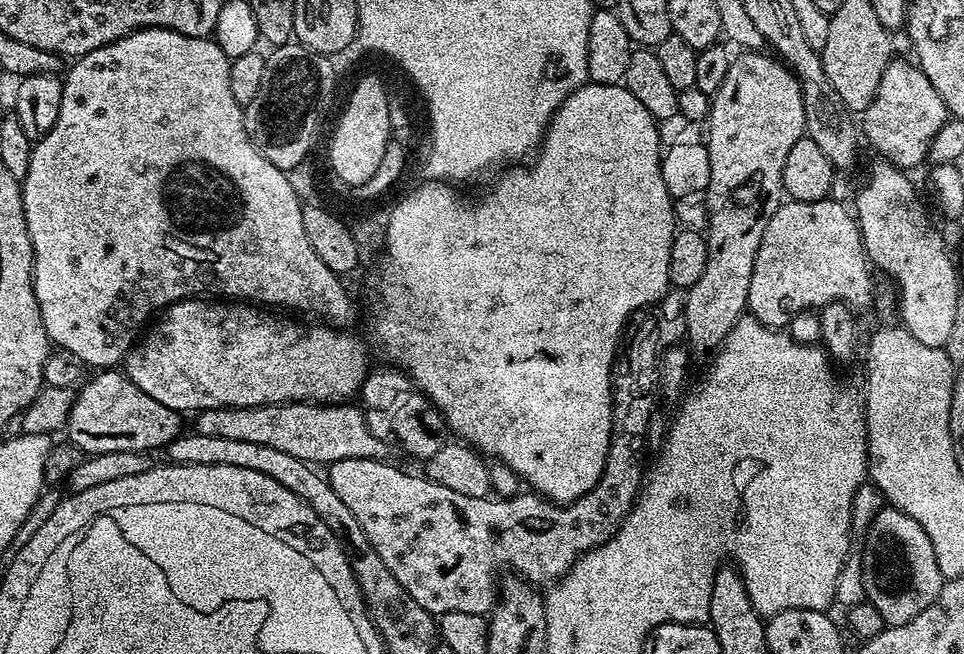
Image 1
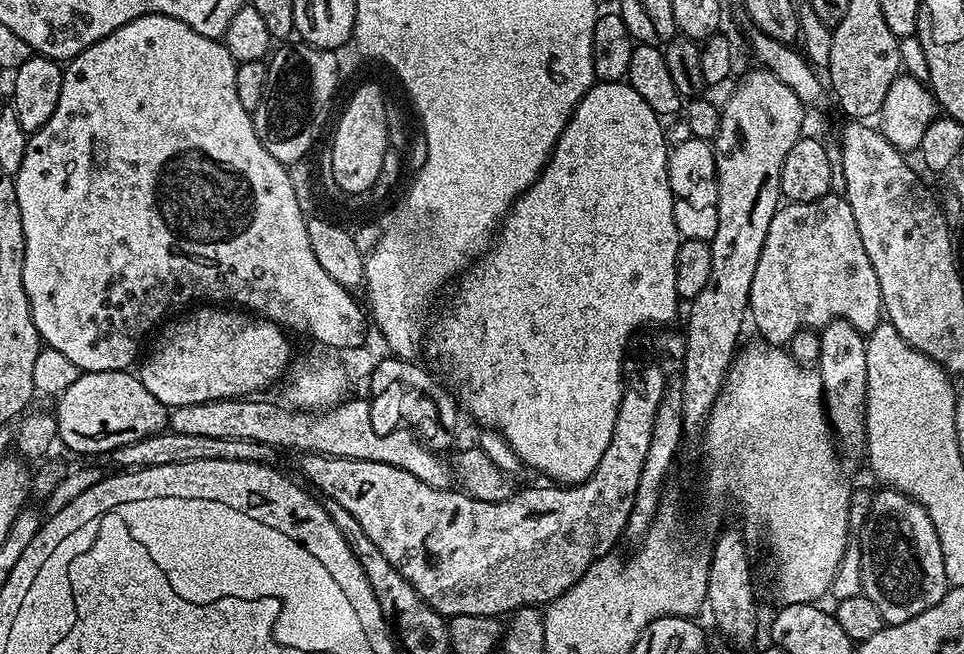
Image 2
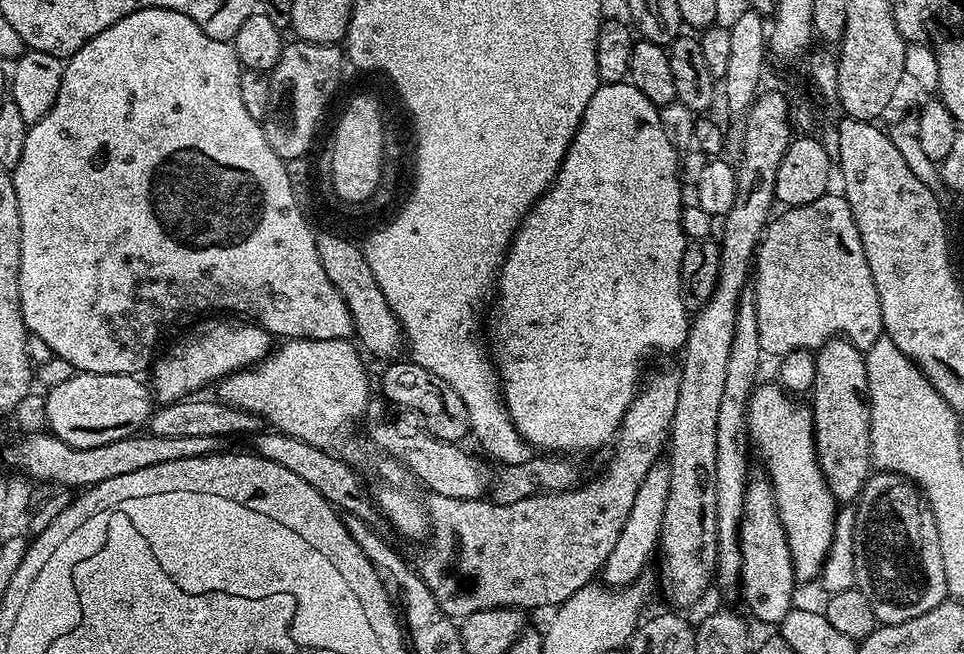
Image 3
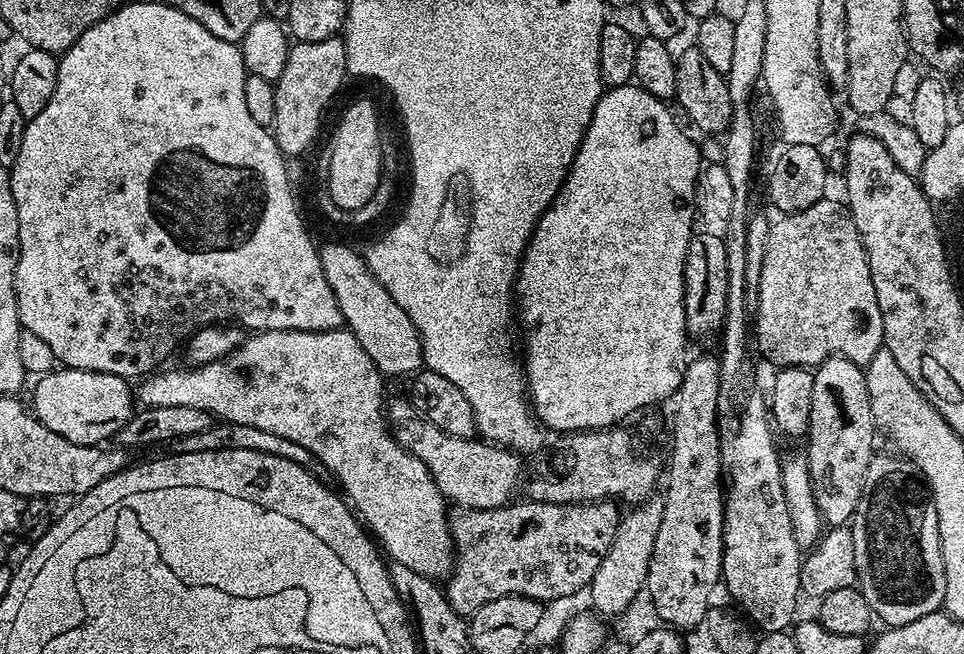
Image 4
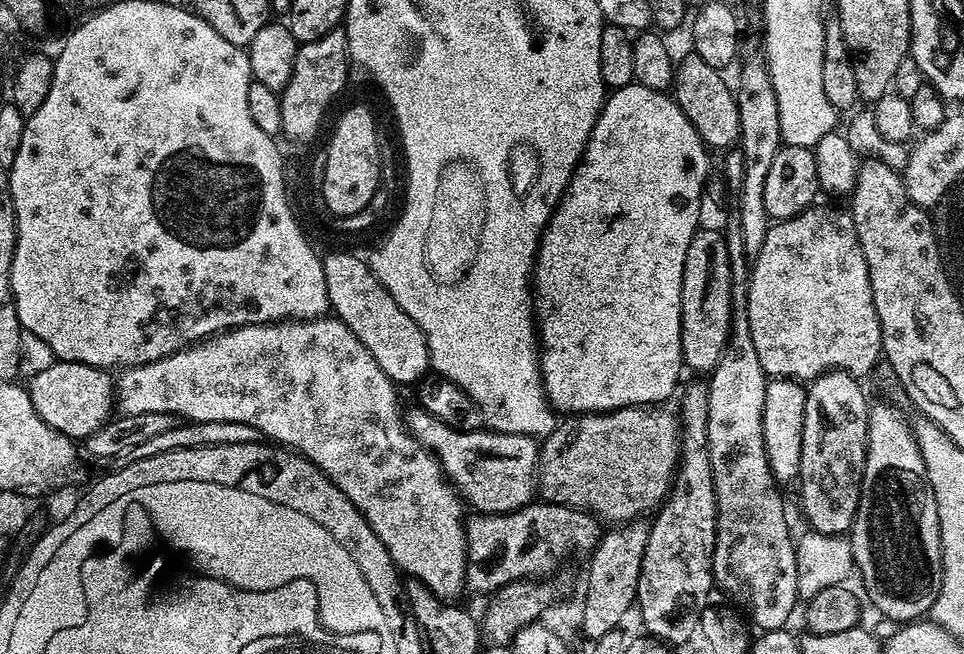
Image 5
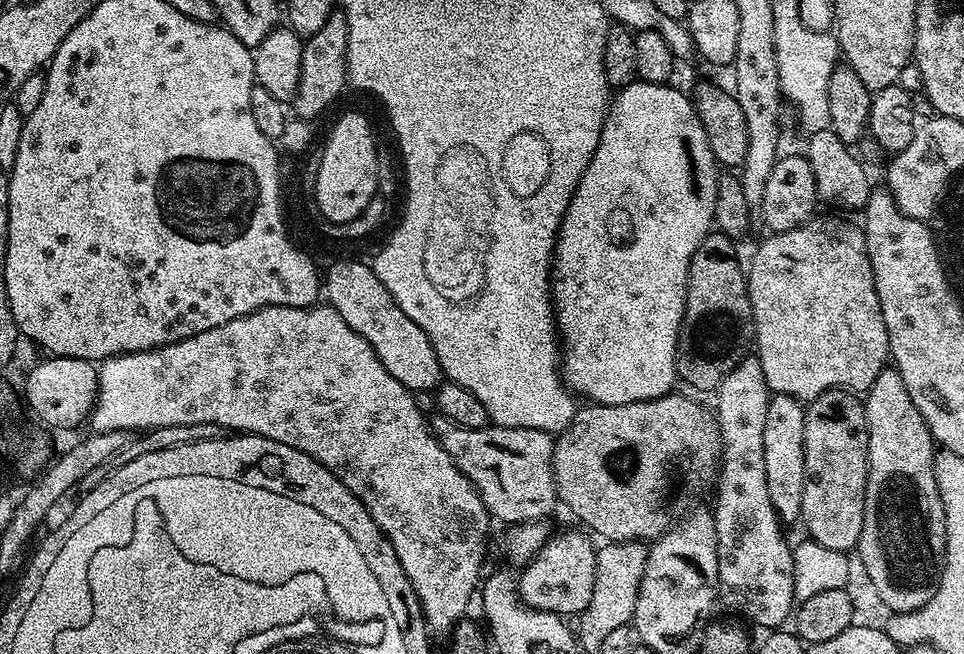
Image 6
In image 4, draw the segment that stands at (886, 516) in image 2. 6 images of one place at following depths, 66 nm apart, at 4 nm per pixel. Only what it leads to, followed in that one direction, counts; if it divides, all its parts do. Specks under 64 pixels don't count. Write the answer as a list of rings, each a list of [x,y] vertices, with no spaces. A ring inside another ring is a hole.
[[[891,454],[892,456],[873,455],[870,462],[870,470],[866,470],[866,486],[862,486],[862,498],[858,498],[858,506],[853,514],[850,527],[853,534],[854,542],[854,566],[856,567],[856,581],[860,593],[866,598],[866,602],[870,602],[872,607],[872,615],[877,621],[885,620],[885,625],[893,628],[901,628],[904,624],[914,622],[918,618],[922,618],[931,612],[941,611],[944,603],[944,595],[946,594],[946,570],[942,562],[942,546],[940,545],[940,535],[938,534],[938,514],[936,507],[932,501],[931,495],[923,483],[920,472],[911,460],[904,459],[899,454]]]

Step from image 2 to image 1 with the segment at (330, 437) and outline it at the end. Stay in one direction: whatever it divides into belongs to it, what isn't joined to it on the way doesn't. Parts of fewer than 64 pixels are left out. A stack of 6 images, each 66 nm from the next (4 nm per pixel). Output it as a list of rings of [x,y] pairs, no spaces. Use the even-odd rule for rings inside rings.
[[[289,402],[249,408],[204,408],[195,413],[194,420],[194,431],[198,434],[218,434],[218,438],[274,446],[274,450],[282,450],[313,466],[327,466],[346,458],[388,460],[390,456],[389,441],[370,434],[363,411],[357,405],[355,408],[352,402]]]

